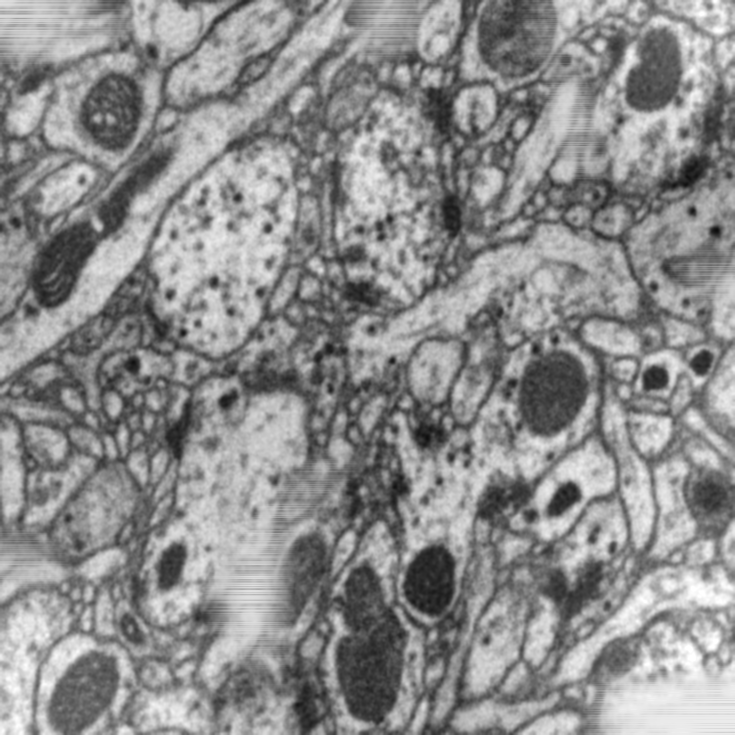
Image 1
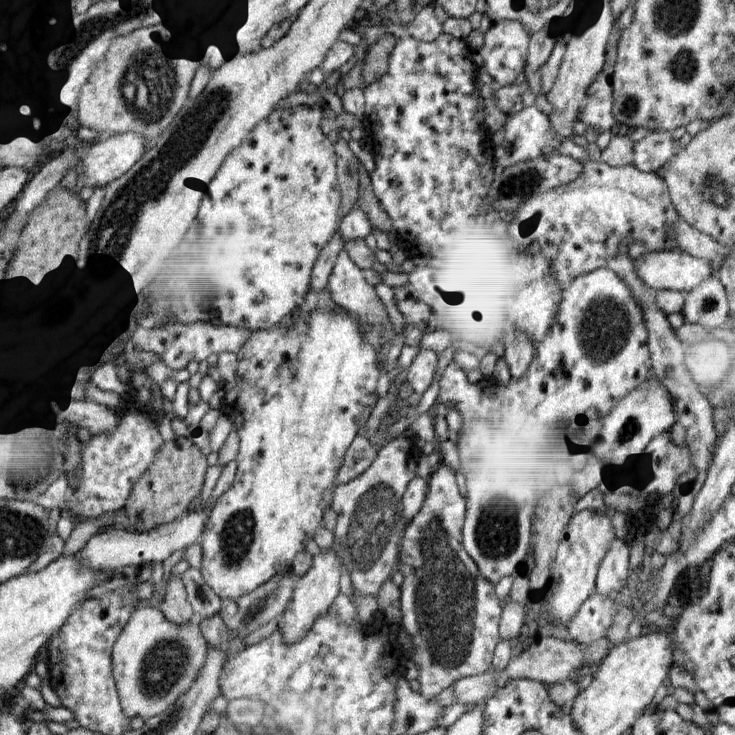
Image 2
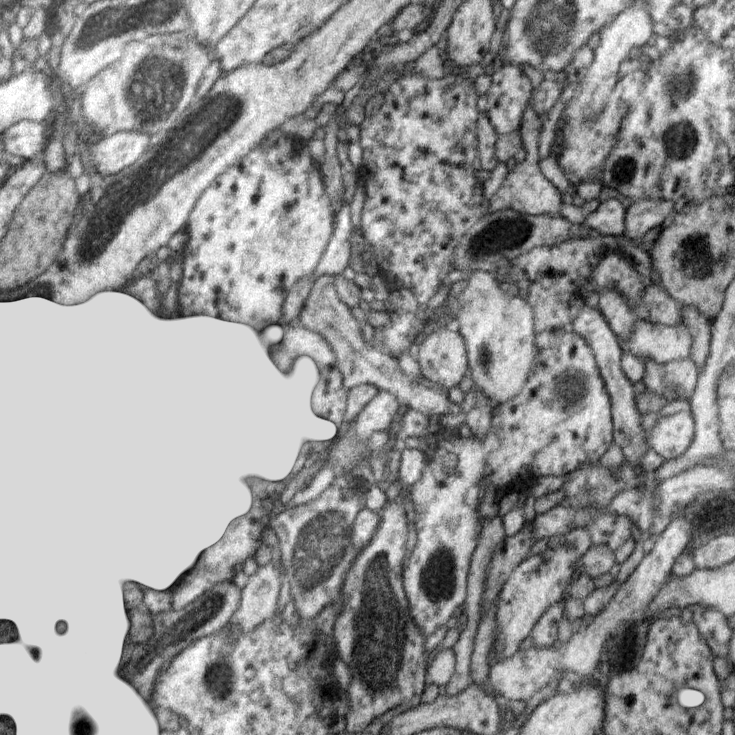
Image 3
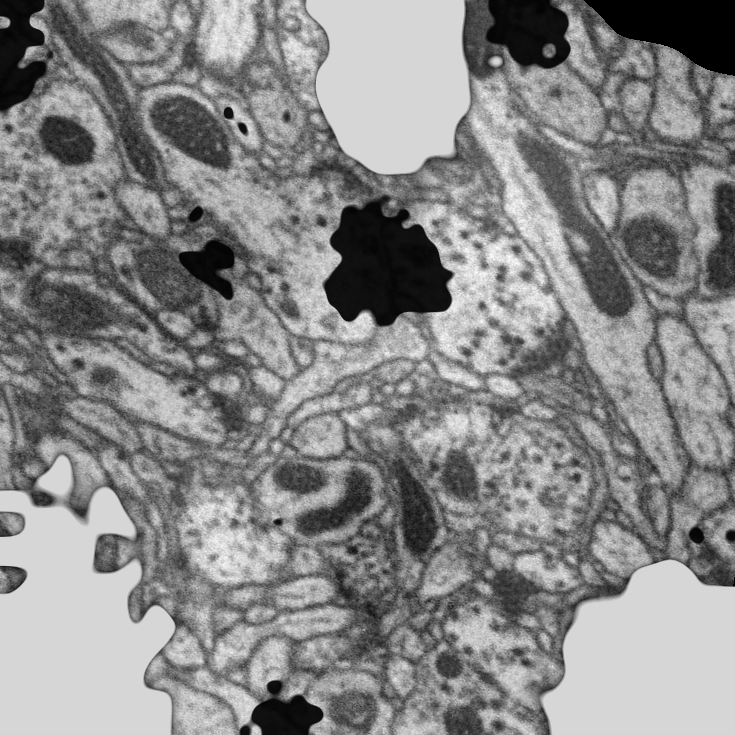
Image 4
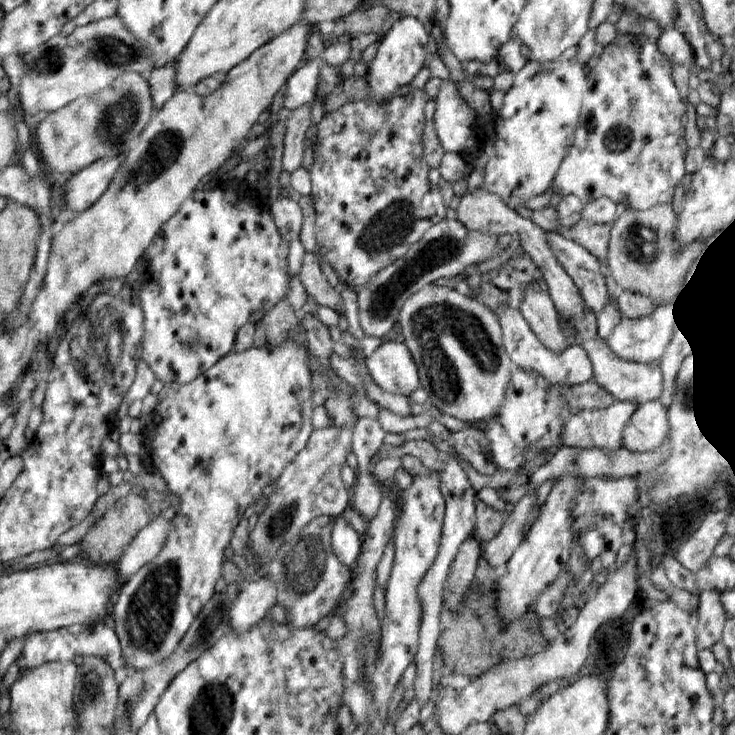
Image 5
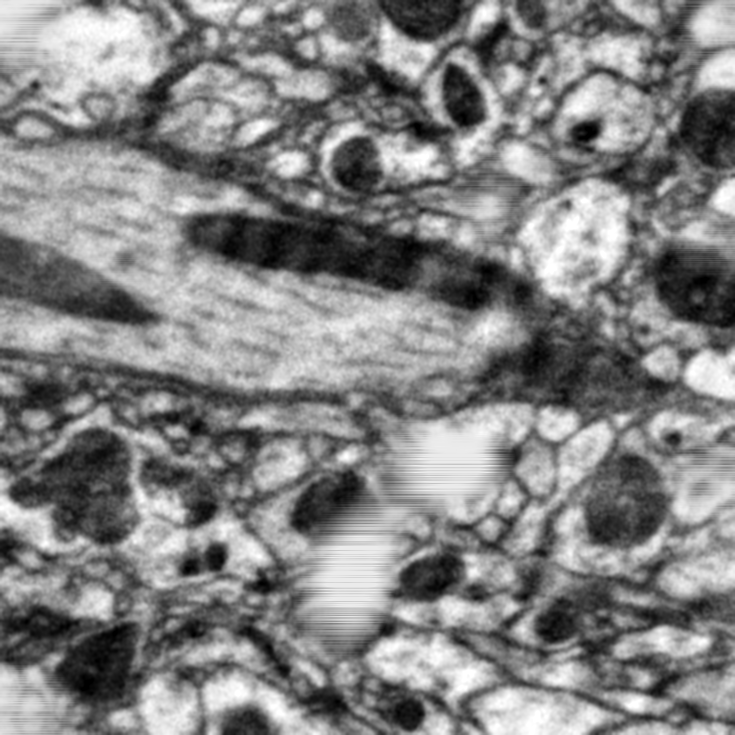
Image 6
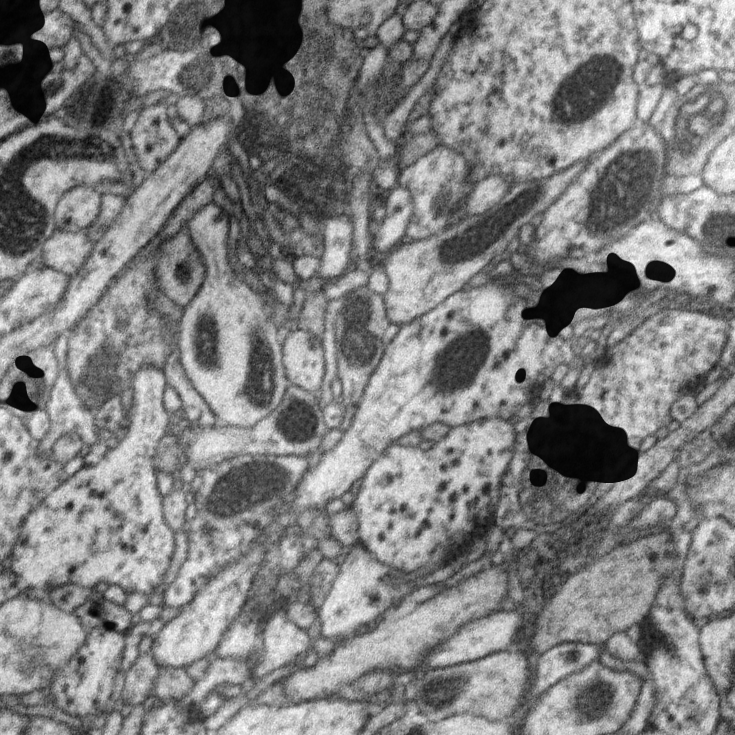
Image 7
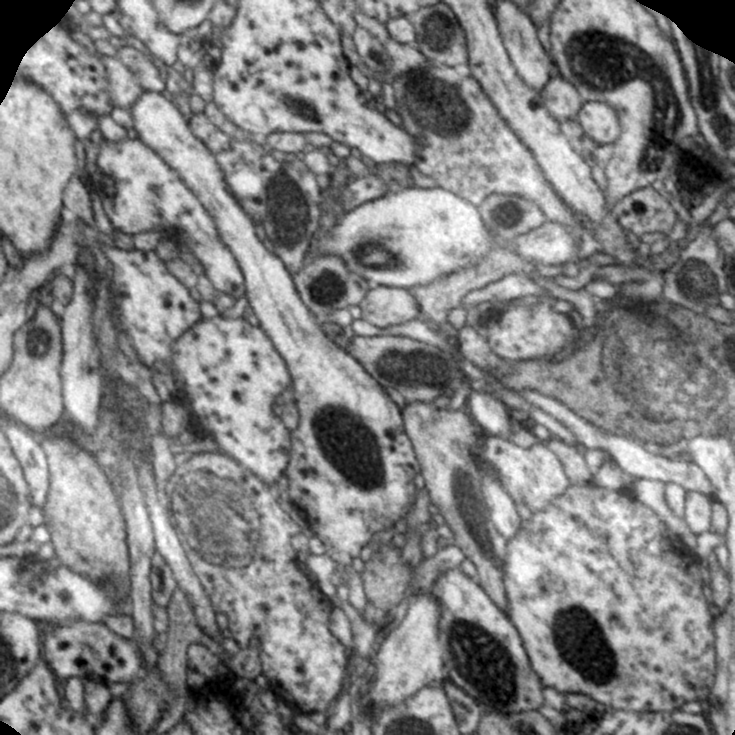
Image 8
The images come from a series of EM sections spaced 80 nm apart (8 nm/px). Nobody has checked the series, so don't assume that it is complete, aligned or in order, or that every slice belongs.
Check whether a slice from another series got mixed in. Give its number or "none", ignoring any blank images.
6

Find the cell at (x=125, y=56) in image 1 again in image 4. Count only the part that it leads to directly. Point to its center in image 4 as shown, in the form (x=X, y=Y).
(x=654, y=234)

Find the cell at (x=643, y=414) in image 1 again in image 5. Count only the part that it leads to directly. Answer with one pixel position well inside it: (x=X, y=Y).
(x=648, y=427)

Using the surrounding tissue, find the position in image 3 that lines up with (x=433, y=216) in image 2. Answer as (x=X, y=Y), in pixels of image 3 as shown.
(x=411, y=255)

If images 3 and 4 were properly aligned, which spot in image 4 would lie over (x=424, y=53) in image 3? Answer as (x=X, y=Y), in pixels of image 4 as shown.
(x=616, y=498)

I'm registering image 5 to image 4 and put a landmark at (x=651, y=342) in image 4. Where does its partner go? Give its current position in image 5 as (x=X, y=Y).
(x=191, y=94)

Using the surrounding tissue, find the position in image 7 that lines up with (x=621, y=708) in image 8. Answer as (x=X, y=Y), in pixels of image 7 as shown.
(x=632, y=35)

